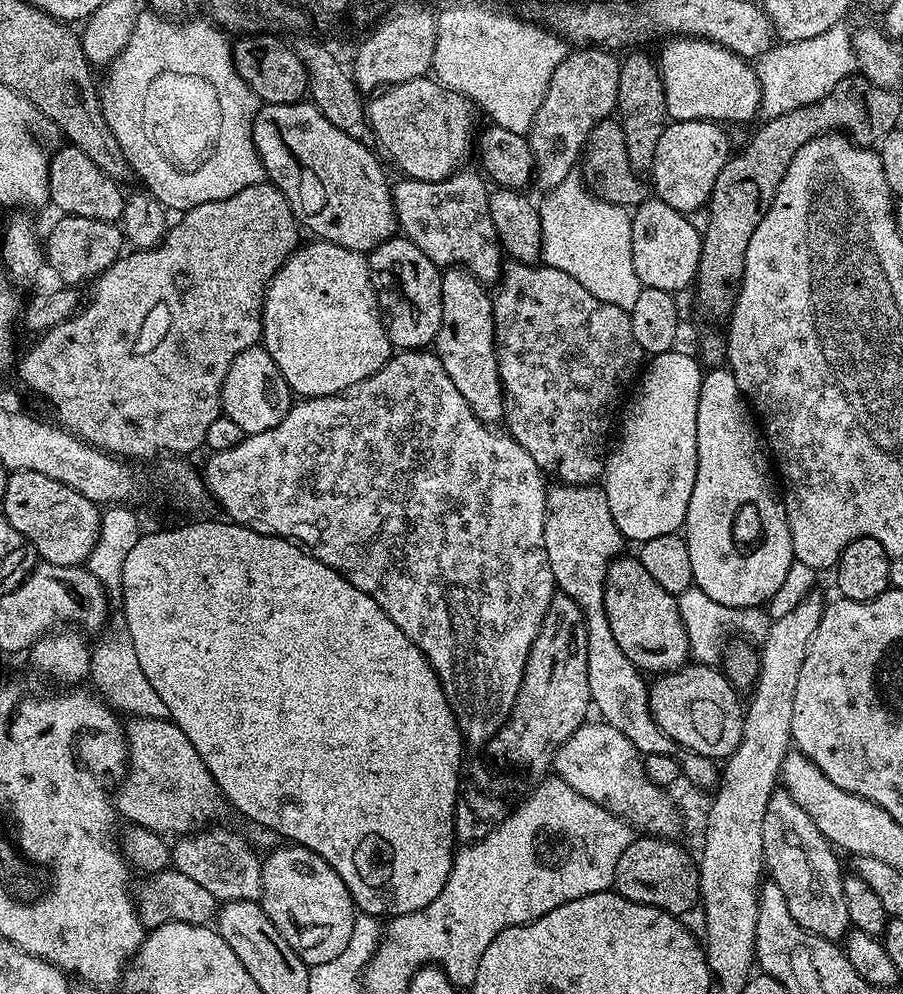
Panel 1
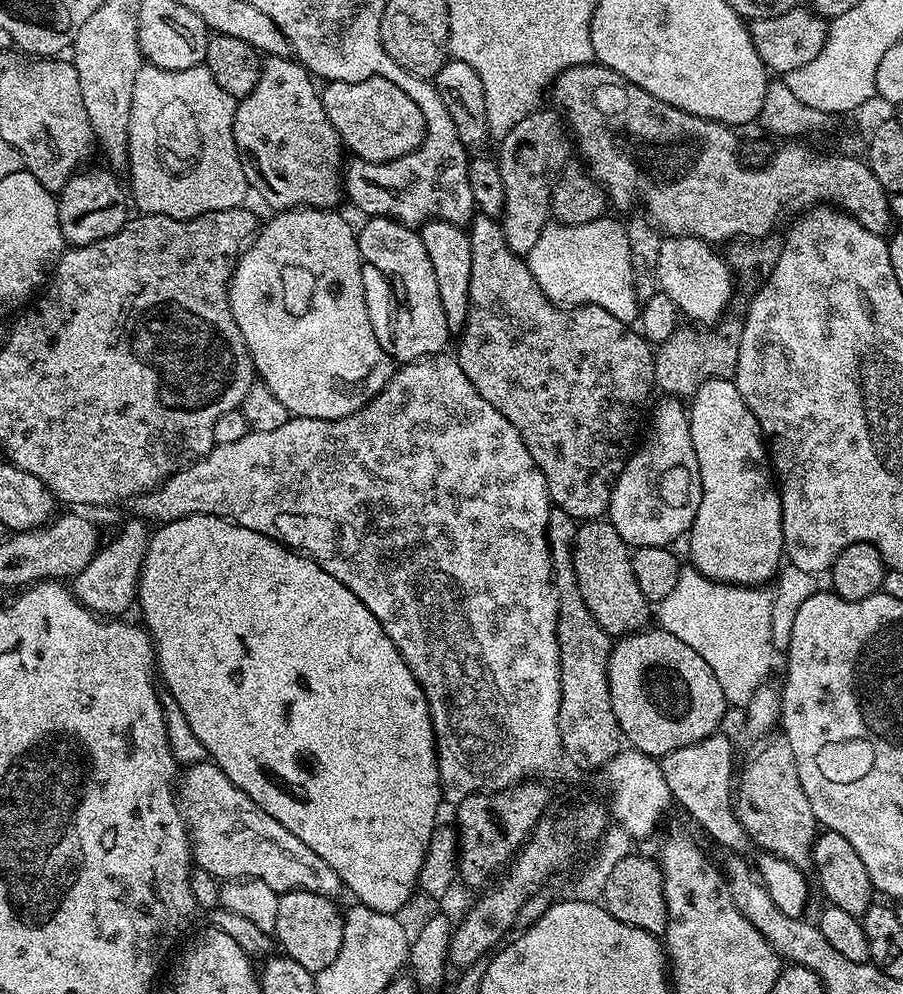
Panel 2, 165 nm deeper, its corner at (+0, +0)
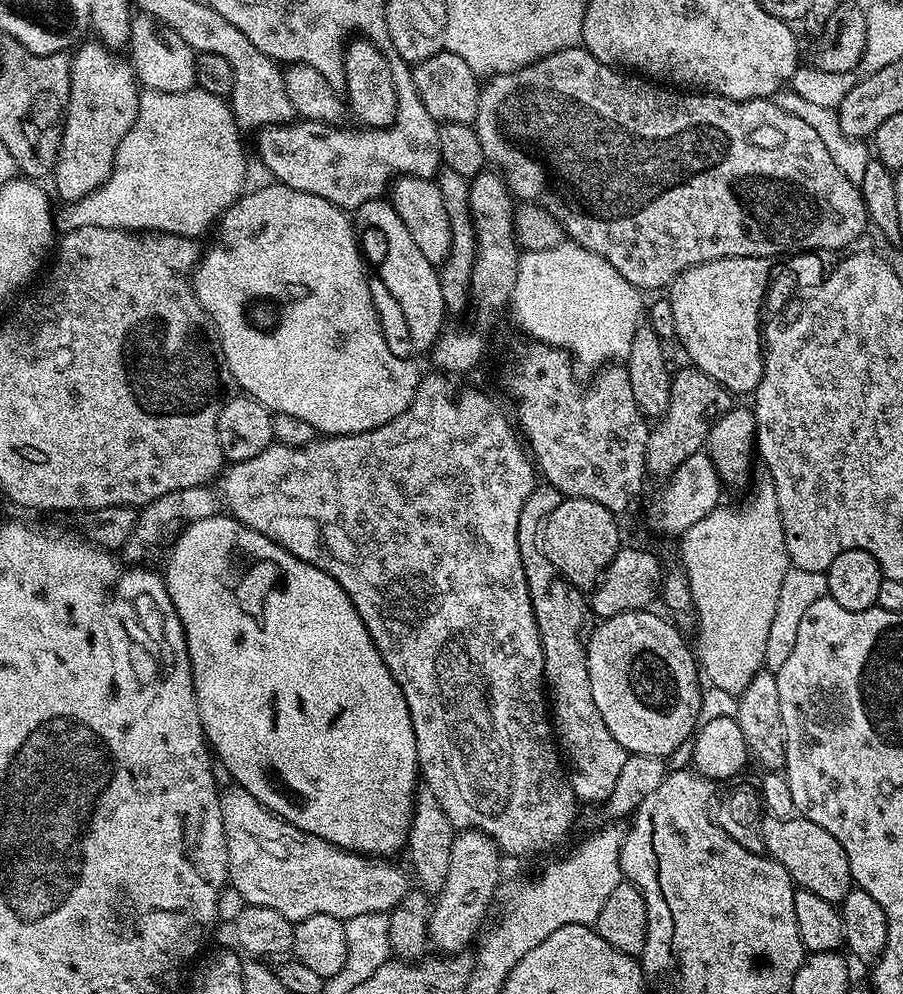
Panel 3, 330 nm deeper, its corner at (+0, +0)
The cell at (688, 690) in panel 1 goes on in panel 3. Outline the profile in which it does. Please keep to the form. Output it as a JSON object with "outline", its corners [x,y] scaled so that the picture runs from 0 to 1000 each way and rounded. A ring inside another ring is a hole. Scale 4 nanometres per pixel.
{"outline":[[[722,614],[680,618],[674,624],[664,624],[651,638],[651,673],[653,674],[653,698],[658,698],[658,710],[662,710],[662,718],[667,718],[667,726],[671,726],[671,734],[676,734],[676,738],[684,742],[688,751],[699,760],[740,763],[743,757],[752,755],[753,747],[757,743],[761,745],[772,735],[773,725],[776,723],[775,688],[777,689],[777,677],[773,671],[773,665],[763,645],[762,648],[757,645],[756,638],[746,629],[739,628],[733,621],[725,620]]]}

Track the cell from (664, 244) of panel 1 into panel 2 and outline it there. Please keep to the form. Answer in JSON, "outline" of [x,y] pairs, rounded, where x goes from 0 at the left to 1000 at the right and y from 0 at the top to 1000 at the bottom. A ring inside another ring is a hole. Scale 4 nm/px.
{"outline":[[[740,237],[733,240],[733,253],[729,255],[731,293],[746,300],[754,319],[762,321],[763,318],[766,321],[763,323],[775,328],[792,327],[811,302],[813,275],[806,269],[805,261],[793,254],[796,253],[790,246],[772,237]]]}

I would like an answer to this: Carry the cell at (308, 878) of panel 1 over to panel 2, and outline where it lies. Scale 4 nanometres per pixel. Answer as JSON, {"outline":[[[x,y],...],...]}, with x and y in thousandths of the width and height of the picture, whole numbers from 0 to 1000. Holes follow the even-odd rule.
{"outline":[[[339,895],[316,897],[308,907],[308,928],[303,946],[312,953],[313,961],[319,962],[330,972],[339,972],[347,980],[361,976],[374,956],[379,956],[379,932],[381,924],[378,914],[372,914],[373,906],[367,901],[348,899]]]}

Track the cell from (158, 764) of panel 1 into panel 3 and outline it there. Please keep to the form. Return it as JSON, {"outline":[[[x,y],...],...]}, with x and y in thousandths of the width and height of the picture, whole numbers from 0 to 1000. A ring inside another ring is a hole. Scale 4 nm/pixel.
{"outline":[[[256,791],[247,794],[244,797],[244,814],[246,815],[246,827],[250,839],[250,855],[252,856],[252,889],[259,895],[264,895],[264,899],[268,899],[271,910],[299,911],[299,915],[308,915],[308,920],[312,920],[324,928],[338,926],[348,920],[365,920],[365,924],[383,927],[396,920],[414,920],[415,918],[429,920],[434,916],[436,911],[441,911],[441,907],[445,907],[445,903],[454,896],[453,878],[449,874],[447,878],[441,870],[434,869],[439,867],[430,863],[413,863],[400,860],[398,857],[385,857],[381,853],[369,853],[367,849],[362,849],[357,843],[330,835],[326,830],[319,829],[311,825],[309,821],[305,821],[302,817],[291,813],[286,807],[286,803],[281,803],[281,799],[277,799],[268,792]]]}

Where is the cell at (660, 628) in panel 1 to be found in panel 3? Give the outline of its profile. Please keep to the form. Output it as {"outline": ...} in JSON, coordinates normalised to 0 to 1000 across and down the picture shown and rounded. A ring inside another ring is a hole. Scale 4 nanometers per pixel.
{"outline":[[[625,501],[618,513],[602,522],[602,533],[598,537],[598,551],[609,561],[609,565],[620,574],[621,579],[643,594],[651,594],[662,582],[662,573],[668,572],[680,561],[680,557],[689,549],[687,543],[687,527],[683,516],[677,515],[671,509],[662,509],[662,505],[653,505],[653,501]]]}

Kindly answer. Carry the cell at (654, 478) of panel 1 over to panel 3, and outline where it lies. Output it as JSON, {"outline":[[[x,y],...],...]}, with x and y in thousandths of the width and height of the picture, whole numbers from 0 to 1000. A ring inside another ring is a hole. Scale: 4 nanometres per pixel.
{"outline":[[[779,454],[769,456],[764,461],[751,469],[734,484],[731,496],[722,503],[722,508],[718,511],[718,527],[726,535],[732,535],[735,539],[752,541],[757,538],[769,525],[777,525],[777,521],[785,519],[798,506],[797,491],[800,484],[788,463]]]}

